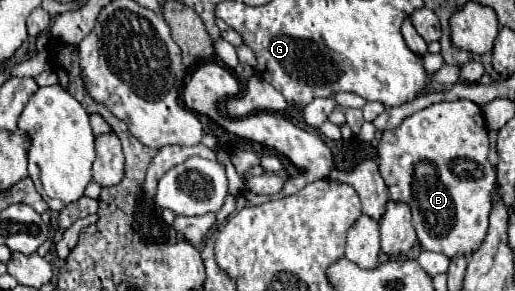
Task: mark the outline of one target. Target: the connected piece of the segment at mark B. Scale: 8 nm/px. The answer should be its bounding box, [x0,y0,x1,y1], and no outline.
[378,101,496,257]

